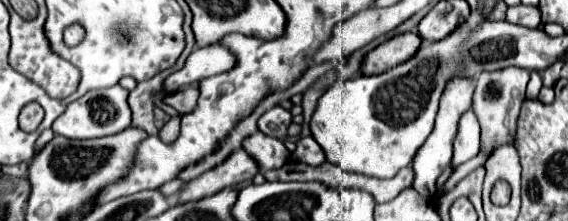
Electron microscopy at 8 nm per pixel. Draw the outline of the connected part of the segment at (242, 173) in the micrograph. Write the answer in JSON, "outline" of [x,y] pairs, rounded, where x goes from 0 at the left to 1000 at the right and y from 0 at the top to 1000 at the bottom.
{"outline":[[[417,679],[382,760],[329,824],[315,878],[315,923],[347,914],[347,905],[368,896],[396,851],[414,851],[428,824],[442,824],[452,778],[456,769],[452,769],[452,742],[445,733],[445,715],[438,724],[431,679]]]}

